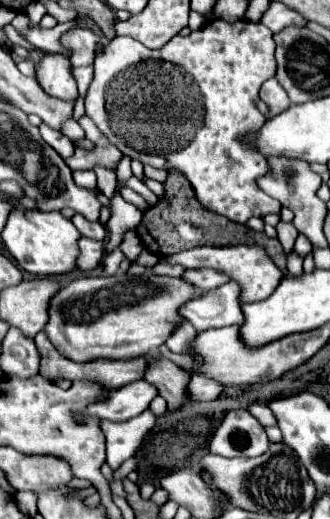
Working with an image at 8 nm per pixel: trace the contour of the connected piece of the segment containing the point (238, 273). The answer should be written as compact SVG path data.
M233 245L233 247L195 247L189 251L181 251L177 255L167 257L171 263L179 263L187 269L221 269L225 271L233 281L241 287L241 301L253 303L263 301L277 289L277 285L283 279L283 271L273 263L273 259L267 257L265 249L261 245Z

